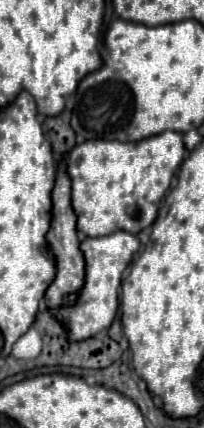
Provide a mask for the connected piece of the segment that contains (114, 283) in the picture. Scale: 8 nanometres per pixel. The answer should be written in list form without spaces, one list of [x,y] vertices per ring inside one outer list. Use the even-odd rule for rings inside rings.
[[[114,232],[110,236],[86,238],[80,244],[80,250],[84,252],[84,258],[86,258],[86,284],[80,290],[78,302],[58,312],[62,322],[66,322],[66,328],[72,340],[86,340],[110,328],[118,310],[118,288],[122,282],[122,274],[132,262],[134,254],[140,250],[140,240],[138,236],[130,232]]]

